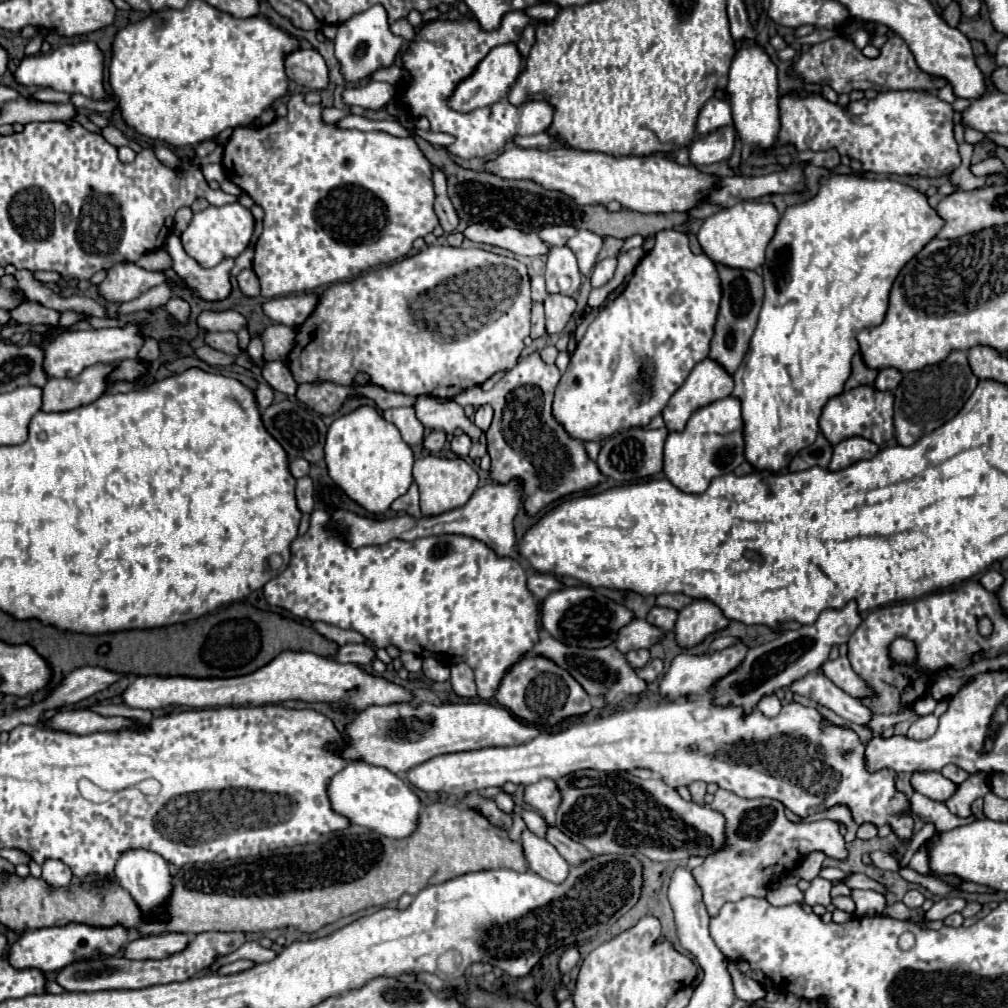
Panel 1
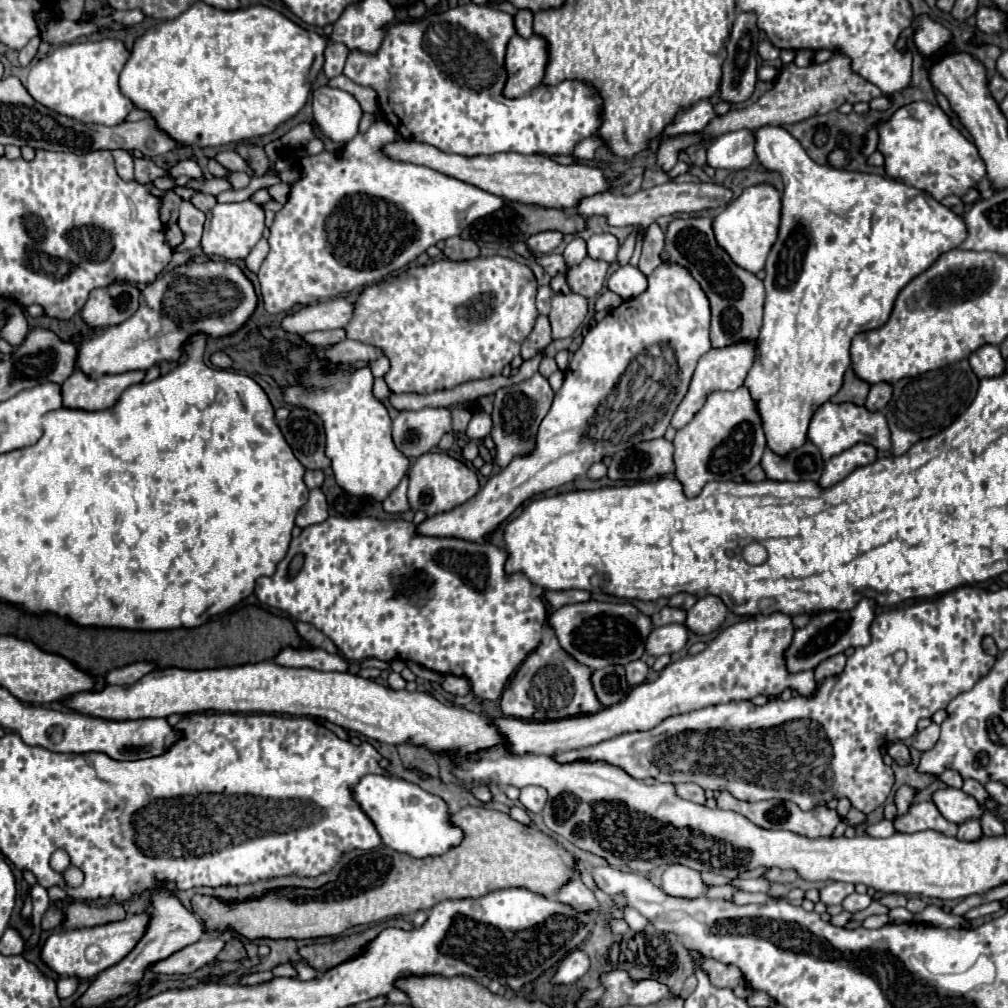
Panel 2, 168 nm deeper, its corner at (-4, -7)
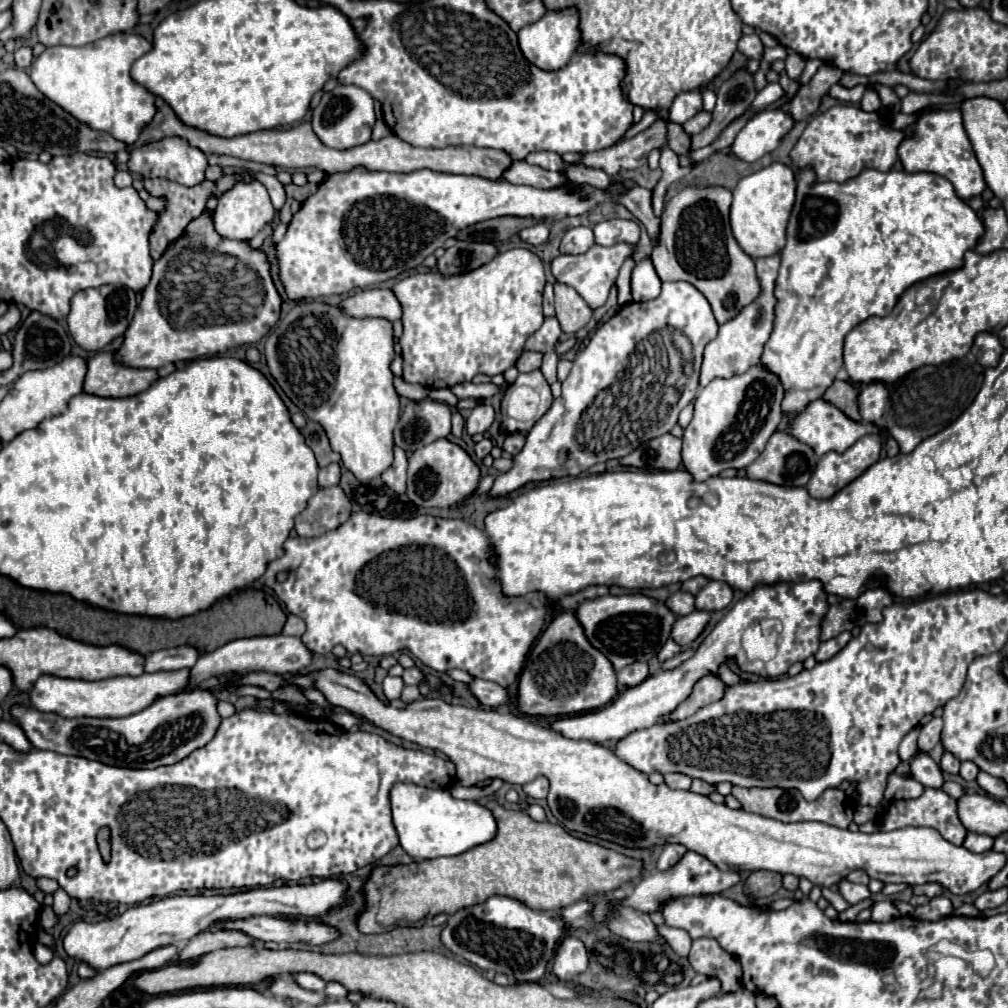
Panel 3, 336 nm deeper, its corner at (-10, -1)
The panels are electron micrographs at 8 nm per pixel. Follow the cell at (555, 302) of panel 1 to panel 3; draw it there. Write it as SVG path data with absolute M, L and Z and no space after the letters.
M556 282L554 284L556 294L556 318L566 334L576 334L580 328L584 328L592 318L592 308L586 304L586 300L570 286Z

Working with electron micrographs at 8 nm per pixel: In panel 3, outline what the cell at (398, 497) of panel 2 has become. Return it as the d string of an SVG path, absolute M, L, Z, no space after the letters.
M394 446L394 464L382 474L382 482L396 494L406 492L406 468L408 468L406 452Z

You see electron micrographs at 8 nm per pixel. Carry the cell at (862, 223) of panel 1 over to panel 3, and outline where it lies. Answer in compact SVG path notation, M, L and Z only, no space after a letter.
M804 166L796 170L796 202L788 220L788 230L786 230L786 246L780 252L780 270L778 270L778 278L776 278L776 288L774 288L774 296L776 296L776 316L774 316L774 328L770 334L770 340L764 346L764 352L760 356L760 366L764 366L768 372L776 374L780 378L780 384L784 386L784 400L782 400L782 414L792 420L794 416L798 416L800 412L804 412L804 408L822 398L824 392L828 390L828 386L832 386L838 370L842 370L844 366L844 338L846 334L856 328L860 322L864 322L870 316L886 316L892 312L892 308L896 306L900 294L910 288L912 284L926 280L934 274L942 274L948 270L954 270L956 266L960 266L964 252L974 248L976 240L980 238L980 234L984 232L984 226L978 218L978 214L962 200L956 196L952 184L938 176L938 174L930 174L930 172L916 172L916 174L906 174L902 170L888 170L888 172L880 172L874 168L866 168L860 176L848 180L848 182L818 182L816 172L812 170L812 166Z

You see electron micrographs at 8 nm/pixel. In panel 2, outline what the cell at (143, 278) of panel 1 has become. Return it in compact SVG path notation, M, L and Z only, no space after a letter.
M114 282L106 288L96 288L82 308L82 320L94 330L122 324L138 310L138 298L140 290L134 284Z

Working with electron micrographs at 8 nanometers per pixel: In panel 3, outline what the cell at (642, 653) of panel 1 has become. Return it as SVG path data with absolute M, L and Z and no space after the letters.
M634 662L618 672L618 682L620 682L620 686L626 686L626 688L638 686L644 678L648 678L648 664L646 662Z

